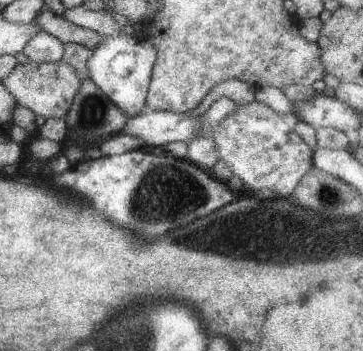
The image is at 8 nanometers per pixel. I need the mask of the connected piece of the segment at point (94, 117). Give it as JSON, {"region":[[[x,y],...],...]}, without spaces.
{"region":[[[83,79],[65,119],[71,135],[91,143],[120,133],[127,121],[123,113],[91,79]]]}

